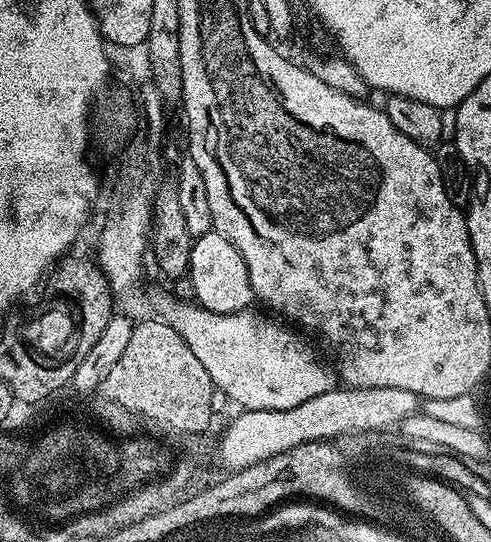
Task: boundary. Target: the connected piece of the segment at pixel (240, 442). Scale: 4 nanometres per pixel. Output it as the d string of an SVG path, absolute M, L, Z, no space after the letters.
M333 387L322 395L289 409L246 409L237 412L232 426L224 433L222 451L235 458L278 455L307 441L327 441L344 433L372 432L399 426L401 421L417 412L418 398L398 387Z

